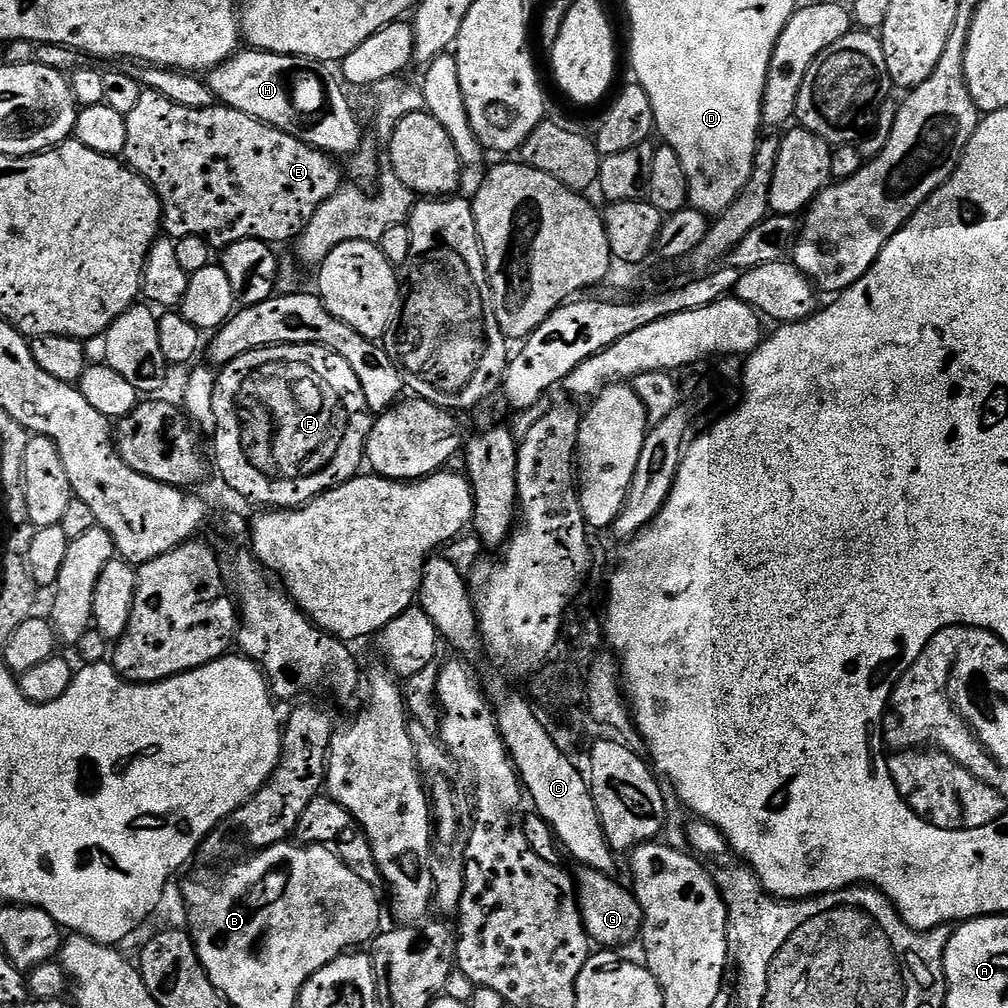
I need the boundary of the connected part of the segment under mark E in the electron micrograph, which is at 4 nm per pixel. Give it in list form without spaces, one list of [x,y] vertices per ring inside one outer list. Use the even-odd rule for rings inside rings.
[[[147,90],[142,94],[142,98],[138,98],[138,106],[134,106],[134,110],[130,110],[130,114],[126,117],[126,150],[123,159],[133,172],[140,175],[156,191],[156,197],[160,199],[163,231],[175,241],[187,236],[197,236],[205,240],[209,246],[217,246],[216,244],[227,246],[243,240],[261,240],[264,244],[280,246],[283,240],[295,241],[318,210],[318,206],[322,206],[322,202],[326,202],[342,187],[340,168],[336,165],[339,163],[327,152],[311,148],[309,144],[303,144],[298,138],[277,128],[271,128],[269,124],[263,124],[262,121],[250,118],[233,108],[213,106],[194,110],[186,106],[178,106],[170,102],[170,98]]]

